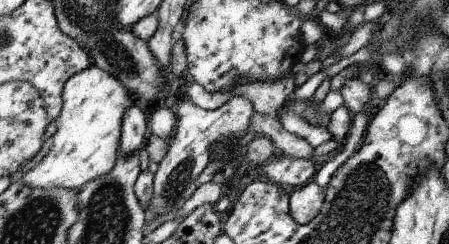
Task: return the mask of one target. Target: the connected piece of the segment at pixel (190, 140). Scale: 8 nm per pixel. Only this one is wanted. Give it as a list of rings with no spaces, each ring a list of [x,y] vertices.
[[[236,94],[230,97],[219,109],[207,111],[192,103],[190,99],[180,102],[174,108],[177,124],[169,141],[164,158],[158,163],[158,169],[153,174],[153,193],[147,206],[148,222],[162,215],[170,213],[181,214],[186,201],[200,186],[200,173],[206,168],[210,159],[210,144],[240,134],[247,130],[250,116],[253,114],[253,104],[245,96]]]

